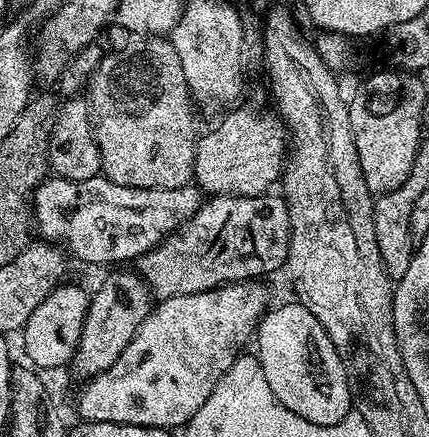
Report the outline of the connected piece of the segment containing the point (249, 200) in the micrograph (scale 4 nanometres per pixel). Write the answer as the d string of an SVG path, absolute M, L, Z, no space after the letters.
M280 195L209 196L200 210L161 244L144 252L135 261L135 271L149 286L154 297L166 300L183 294L199 294L203 290L222 288L224 284L253 282L268 272L284 269L289 253L289 207Z

